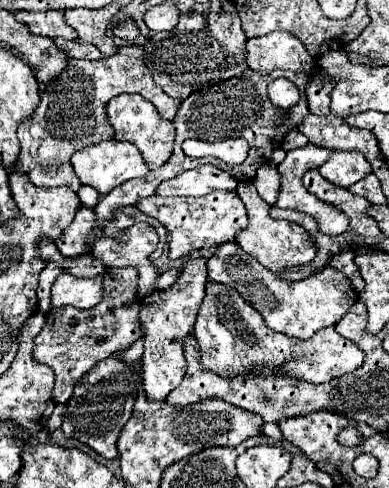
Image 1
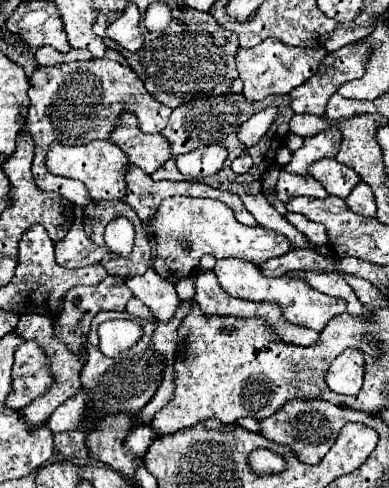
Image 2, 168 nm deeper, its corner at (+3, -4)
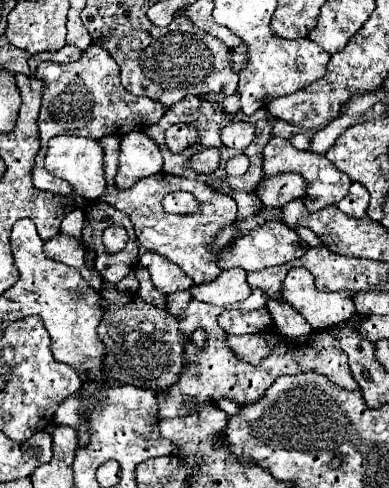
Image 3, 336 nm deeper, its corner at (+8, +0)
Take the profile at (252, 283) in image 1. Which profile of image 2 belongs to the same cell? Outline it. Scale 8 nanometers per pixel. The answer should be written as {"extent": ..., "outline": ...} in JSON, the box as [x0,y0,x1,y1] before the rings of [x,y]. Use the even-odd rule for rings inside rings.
{"extent":[215,257,345,331],"outline":[[[229,257],[229,259],[217,259],[215,265],[215,275],[219,285],[223,287],[223,291],[227,291],[231,297],[237,299],[245,299],[245,301],[257,301],[257,303],[277,303],[281,309],[281,315],[285,321],[289,321],[291,325],[299,325],[299,327],[307,327],[313,331],[323,331],[323,327],[339,313],[345,311],[345,301],[337,299],[337,297],[329,297],[313,287],[309,287],[305,281],[301,281],[299,277],[265,277],[261,273],[261,269],[249,261],[237,259],[237,257]]]}

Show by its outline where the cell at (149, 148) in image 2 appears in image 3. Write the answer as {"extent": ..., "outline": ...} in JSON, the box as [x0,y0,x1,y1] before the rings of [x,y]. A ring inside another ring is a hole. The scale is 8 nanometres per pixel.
{"extent":[116,131,162,189],"outline":[[[140,131],[122,137],[116,187],[130,189],[136,181],[162,173],[162,157],[156,143]]]}

